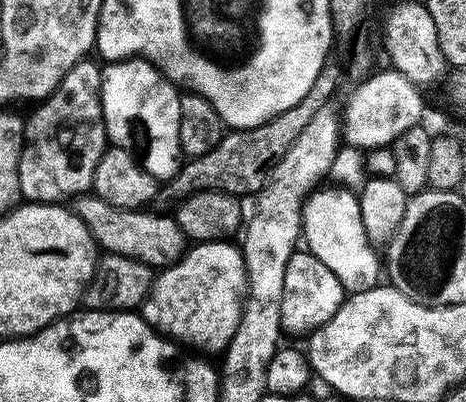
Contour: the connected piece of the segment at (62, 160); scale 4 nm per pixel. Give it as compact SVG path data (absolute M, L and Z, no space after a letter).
M91 60L78 62L61 80L61 84L52 94L38 103L31 115L26 115L23 127L23 147L21 160L17 168L17 180L21 180L23 198L31 204L63 204L86 195L93 187L95 169L101 160L103 151L109 145L107 126L103 123L105 107L99 93L103 87L100 67Z

